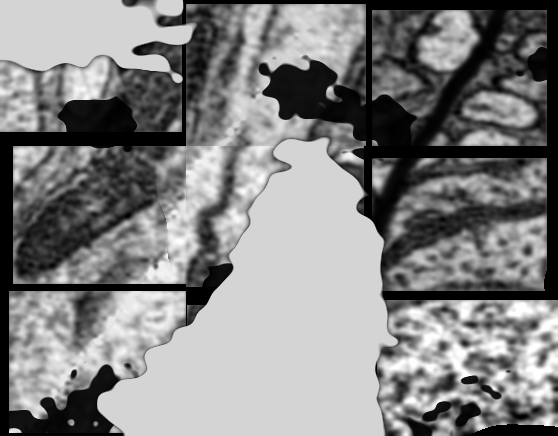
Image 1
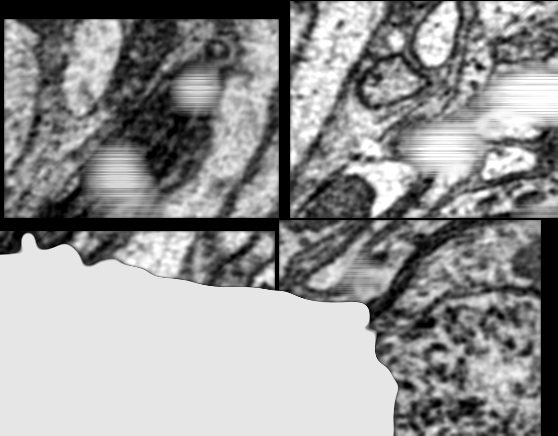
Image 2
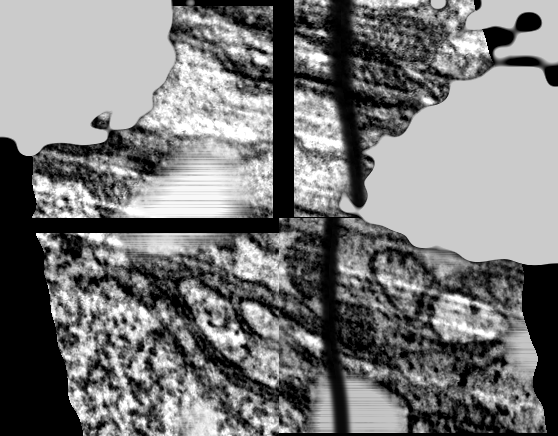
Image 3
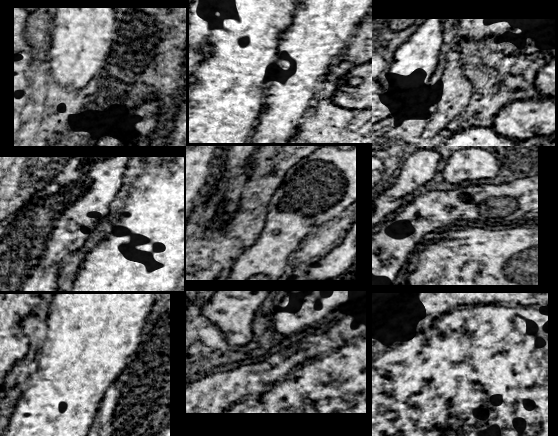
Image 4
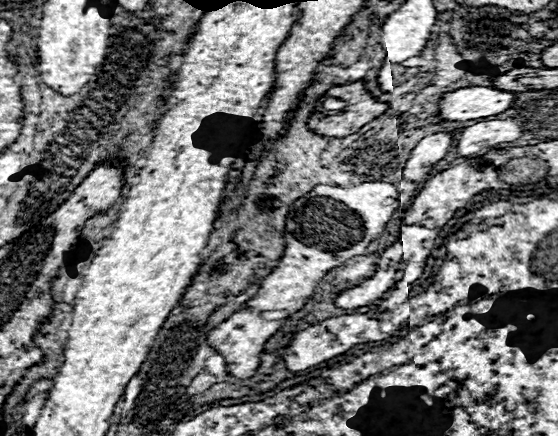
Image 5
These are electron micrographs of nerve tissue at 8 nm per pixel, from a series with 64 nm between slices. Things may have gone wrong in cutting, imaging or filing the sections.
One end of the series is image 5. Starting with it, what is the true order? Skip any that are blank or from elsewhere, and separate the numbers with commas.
5, 4, 2, 3, 1

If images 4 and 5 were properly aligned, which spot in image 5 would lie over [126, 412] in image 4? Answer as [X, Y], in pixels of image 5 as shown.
[141, 416]

